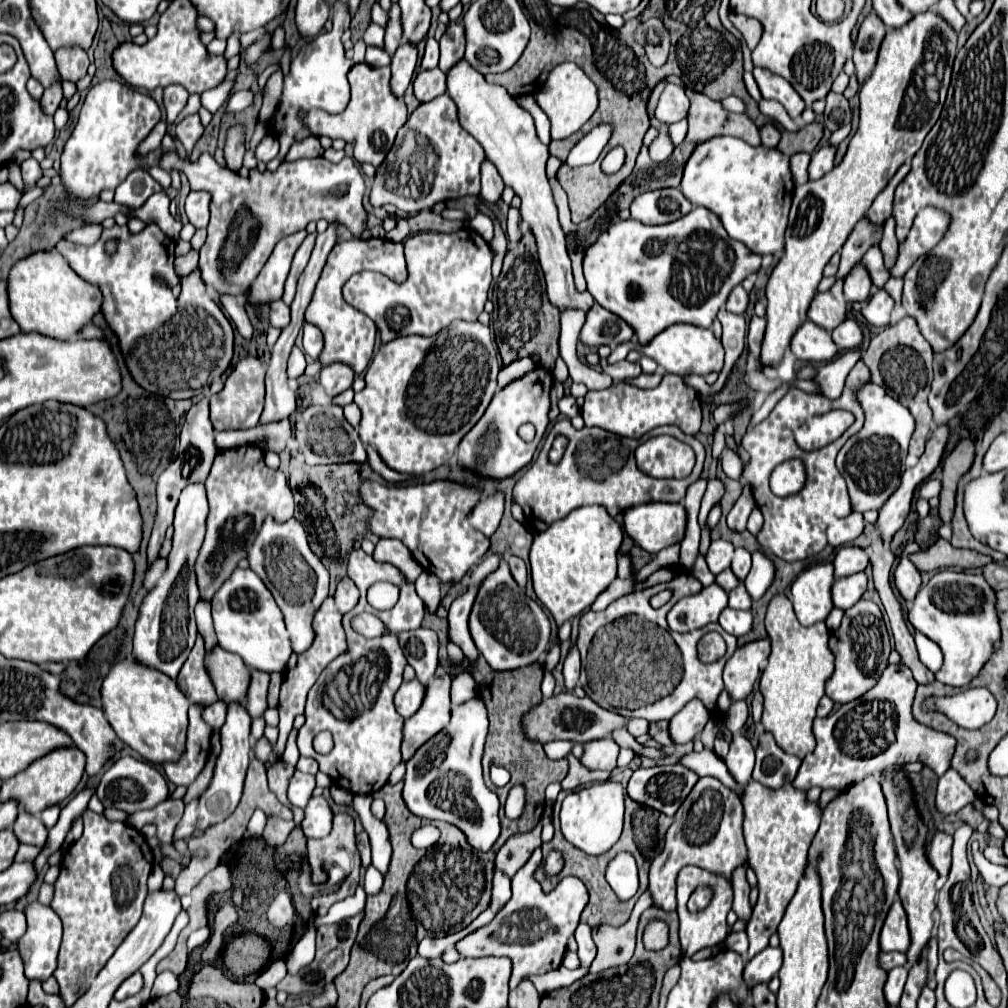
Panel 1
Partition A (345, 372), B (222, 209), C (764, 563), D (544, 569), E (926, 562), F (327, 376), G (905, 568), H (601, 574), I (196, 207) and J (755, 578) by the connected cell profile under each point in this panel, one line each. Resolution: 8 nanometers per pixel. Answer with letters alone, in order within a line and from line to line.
A F
B
C J
D H
E
G
I

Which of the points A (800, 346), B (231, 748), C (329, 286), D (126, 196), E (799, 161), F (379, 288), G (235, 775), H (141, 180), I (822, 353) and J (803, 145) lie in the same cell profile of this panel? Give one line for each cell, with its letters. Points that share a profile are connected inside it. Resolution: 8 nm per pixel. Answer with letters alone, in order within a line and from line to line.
A I
B G
C
D H
E
F
J

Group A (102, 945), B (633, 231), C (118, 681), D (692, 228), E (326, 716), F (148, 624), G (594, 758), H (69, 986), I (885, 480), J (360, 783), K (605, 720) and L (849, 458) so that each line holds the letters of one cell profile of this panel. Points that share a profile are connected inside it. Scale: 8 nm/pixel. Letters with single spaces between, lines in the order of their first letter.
A H
B D
C
E J
F
G
I L
K

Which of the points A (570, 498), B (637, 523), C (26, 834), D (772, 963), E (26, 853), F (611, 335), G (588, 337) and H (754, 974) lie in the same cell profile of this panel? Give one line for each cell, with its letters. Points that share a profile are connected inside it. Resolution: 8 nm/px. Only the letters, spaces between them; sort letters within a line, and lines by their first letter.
A
B
C
D H
E
F G

